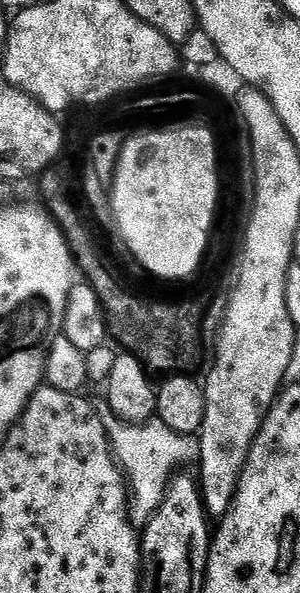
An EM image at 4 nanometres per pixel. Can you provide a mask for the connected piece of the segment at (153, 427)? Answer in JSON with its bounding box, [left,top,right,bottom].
[102,409,200,524]

